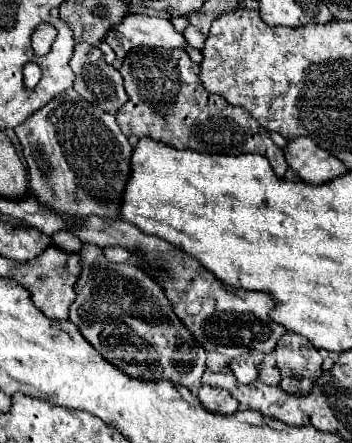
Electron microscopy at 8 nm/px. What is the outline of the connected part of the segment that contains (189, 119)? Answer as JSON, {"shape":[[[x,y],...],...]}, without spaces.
{"shape":[[[137,48],[131,50],[129,56],[123,60],[121,66],[121,76],[125,80],[125,90],[129,94],[129,102],[123,106],[123,110],[117,114],[117,124],[121,126],[123,134],[131,136],[135,134],[137,138],[153,138],[159,140],[167,146],[173,146],[177,150],[197,150],[205,154],[247,154],[255,152],[261,154],[269,160],[271,168],[279,178],[285,176],[287,172],[287,160],[281,148],[277,148],[269,136],[267,130],[263,130],[257,120],[247,114],[241,108],[231,106],[225,102],[225,98],[209,94],[199,80],[199,66],[189,58],[185,50],[165,50],[165,48]]]}

